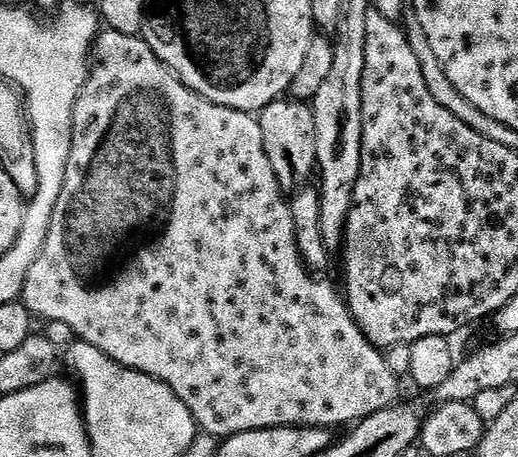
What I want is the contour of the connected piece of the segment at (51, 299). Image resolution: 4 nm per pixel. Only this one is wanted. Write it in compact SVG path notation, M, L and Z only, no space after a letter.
M115 29L99 32L98 37L94 40L94 46L90 49L90 74L87 75L84 87L76 99L76 107L72 115L72 147L68 155L64 187L60 191L60 199L56 199L56 207L52 211L52 219L44 247L24 279L20 300L23 305L28 307L30 314L35 318L43 317L46 321L55 321L58 325L67 325L75 333L73 336L77 340L87 341L92 347L104 351L104 355L108 355L116 364L122 365L125 369L140 371L144 375L154 377L158 381L163 381L168 387L172 387L172 391L176 391L177 397L180 398L180 403L184 403L184 407L188 407L188 411L192 411L192 419L198 424L199 430L215 439L225 439L232 435L240 435L244 431L256 431L281 425L307 425L308 427L324 427L326 429L334 429L336 425L350 427L364 420L368 415L376 415L376 411L387 409L389 405L395 404L399 400L400 379L386 362L385 352L376 348L364 335L364 331L360 331L356 319L350 314L350 307L346 304L343 290L339 286L337 289L330 281L318 281L322 280L312 276L310 270L302 262L302 256L296 247L296 227L292 227L290 202L284 199L282 188L276 179L276 171L272 171L272 162L268 160L268 155L264 152L264 138L260 136L260 123L257 116L217 105L204 99L196 91L192 91L154 54L152 47L148 47L148 43L142 40L141 36L120 35L120 31Z

